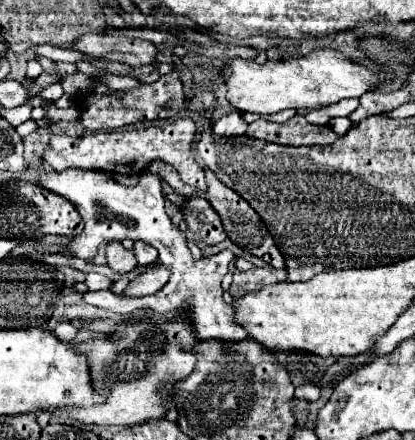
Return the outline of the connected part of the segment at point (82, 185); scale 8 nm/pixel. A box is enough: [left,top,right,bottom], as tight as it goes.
[39,170,247,342]

